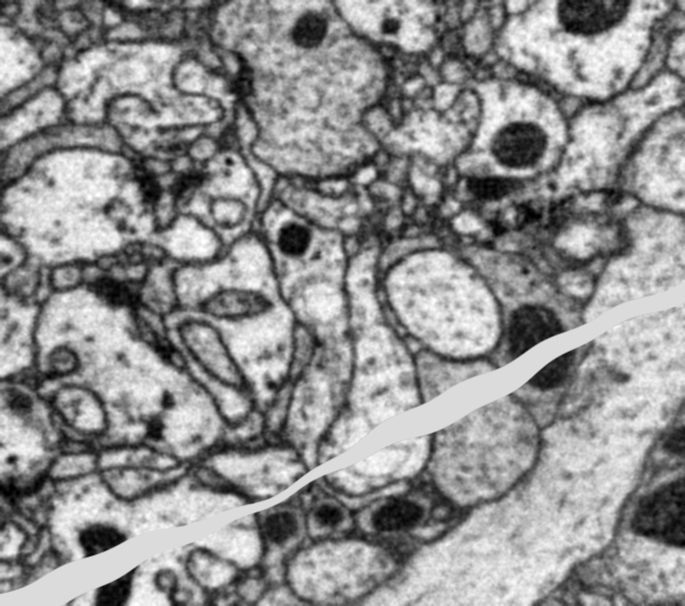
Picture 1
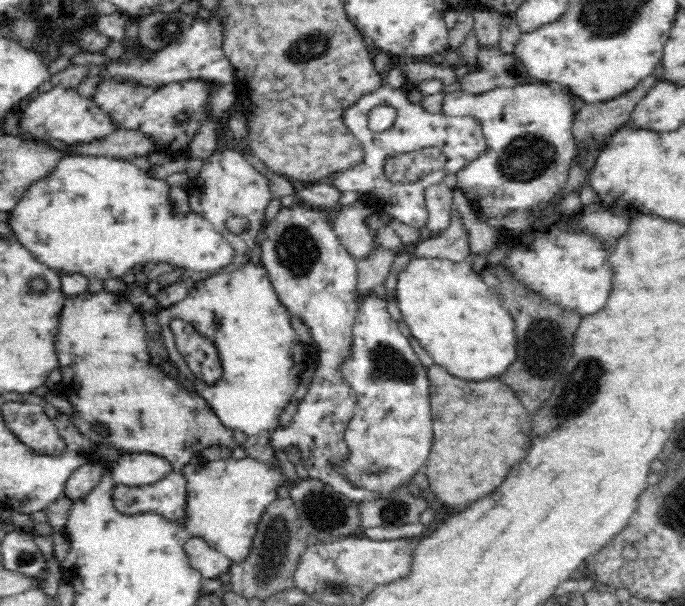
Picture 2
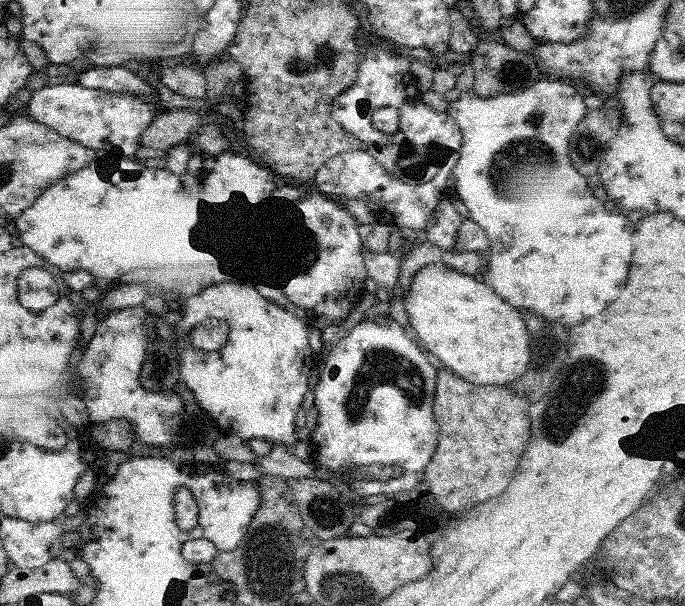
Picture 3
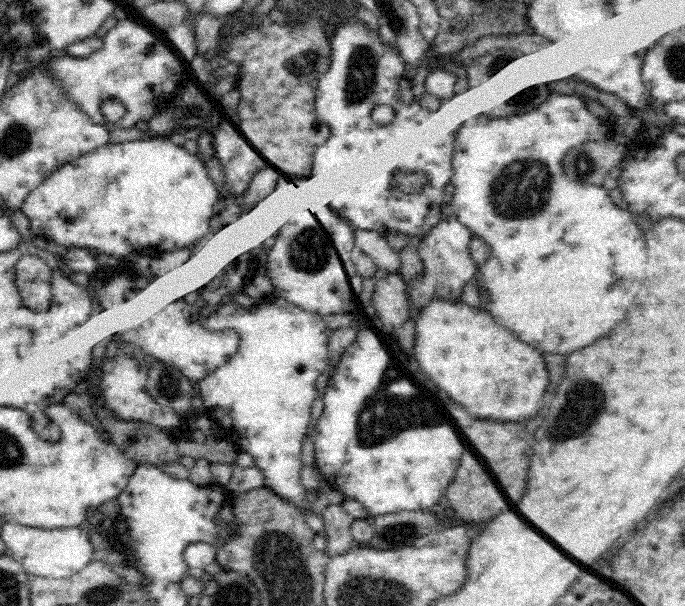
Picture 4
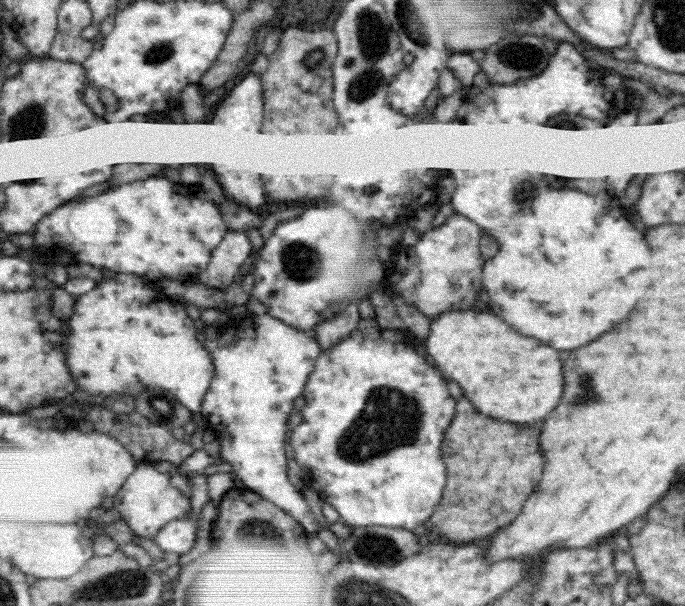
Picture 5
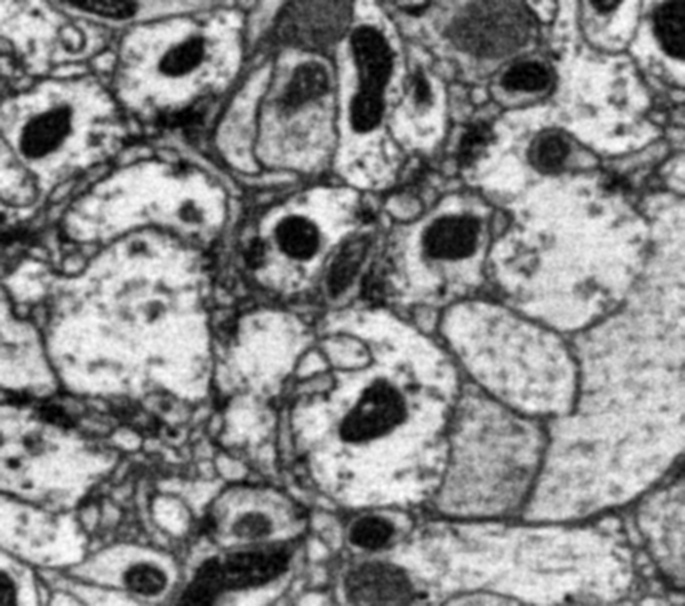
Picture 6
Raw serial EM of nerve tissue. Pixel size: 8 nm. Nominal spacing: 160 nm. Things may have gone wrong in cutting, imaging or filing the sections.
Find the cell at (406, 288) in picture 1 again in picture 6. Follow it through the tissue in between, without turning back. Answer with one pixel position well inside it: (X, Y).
(519, 363)

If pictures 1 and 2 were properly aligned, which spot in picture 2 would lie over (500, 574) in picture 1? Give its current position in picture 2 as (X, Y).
(498, 571)

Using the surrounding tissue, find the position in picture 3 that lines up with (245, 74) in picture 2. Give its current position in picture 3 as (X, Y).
(245, 74)

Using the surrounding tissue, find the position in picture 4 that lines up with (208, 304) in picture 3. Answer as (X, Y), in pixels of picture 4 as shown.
(218, 310)

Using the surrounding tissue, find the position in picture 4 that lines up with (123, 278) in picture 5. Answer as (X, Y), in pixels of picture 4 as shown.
(121, 248)

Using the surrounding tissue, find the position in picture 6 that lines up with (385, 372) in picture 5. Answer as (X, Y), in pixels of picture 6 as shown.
(384, 352)

